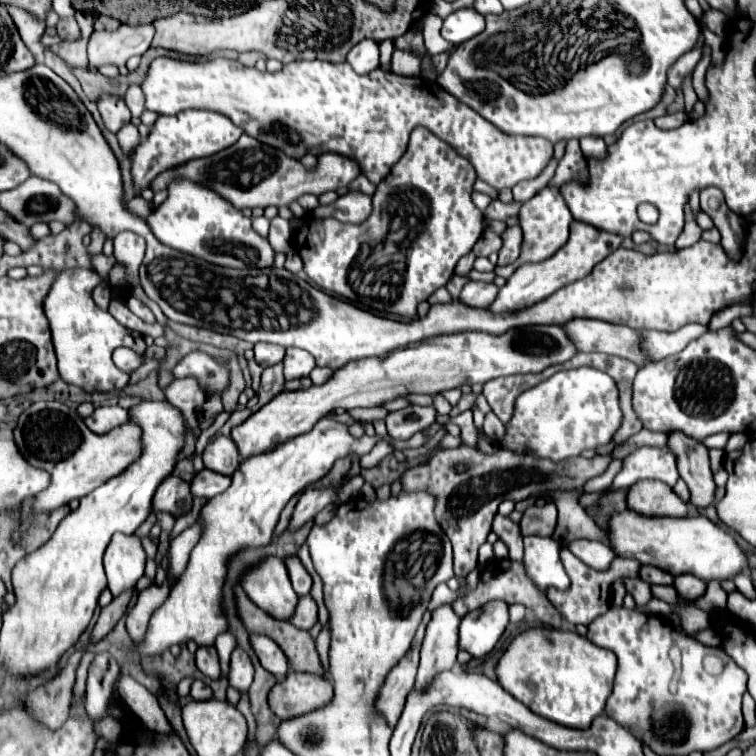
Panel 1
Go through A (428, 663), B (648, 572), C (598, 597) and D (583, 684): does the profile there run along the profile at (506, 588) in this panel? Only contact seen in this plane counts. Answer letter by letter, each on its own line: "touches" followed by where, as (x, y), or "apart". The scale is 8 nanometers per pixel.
A: touches (454, 611)
B: apart
C: touches (554, 608)
D: touches (550, 627)

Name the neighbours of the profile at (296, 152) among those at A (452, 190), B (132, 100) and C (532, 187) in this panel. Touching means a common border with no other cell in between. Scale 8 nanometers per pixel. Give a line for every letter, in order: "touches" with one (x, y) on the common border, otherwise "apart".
A: touches (439, 139)
B: touches (143, 96)
C: touches (534, 177)

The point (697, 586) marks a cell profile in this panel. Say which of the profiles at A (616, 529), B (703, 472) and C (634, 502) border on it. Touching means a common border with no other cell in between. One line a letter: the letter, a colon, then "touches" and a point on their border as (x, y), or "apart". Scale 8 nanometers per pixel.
A: touches (692, 575)
B: apart
C: apart

